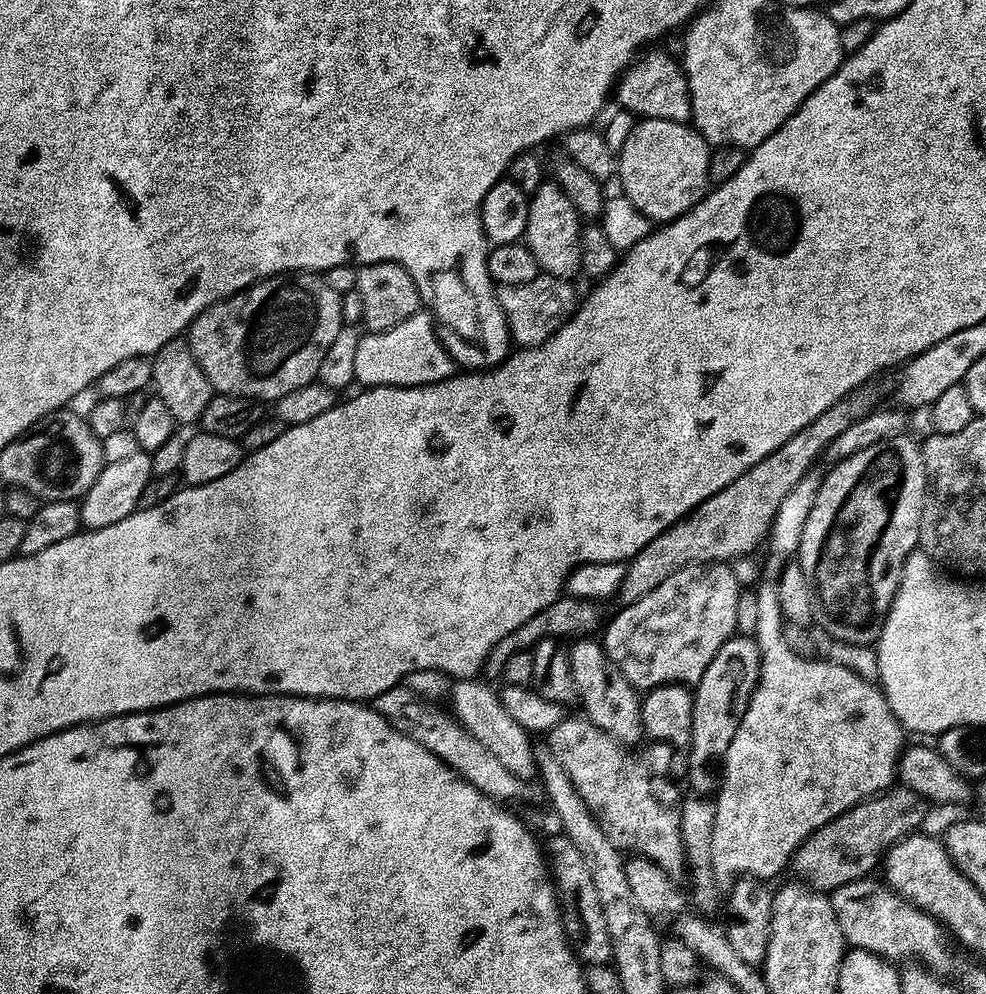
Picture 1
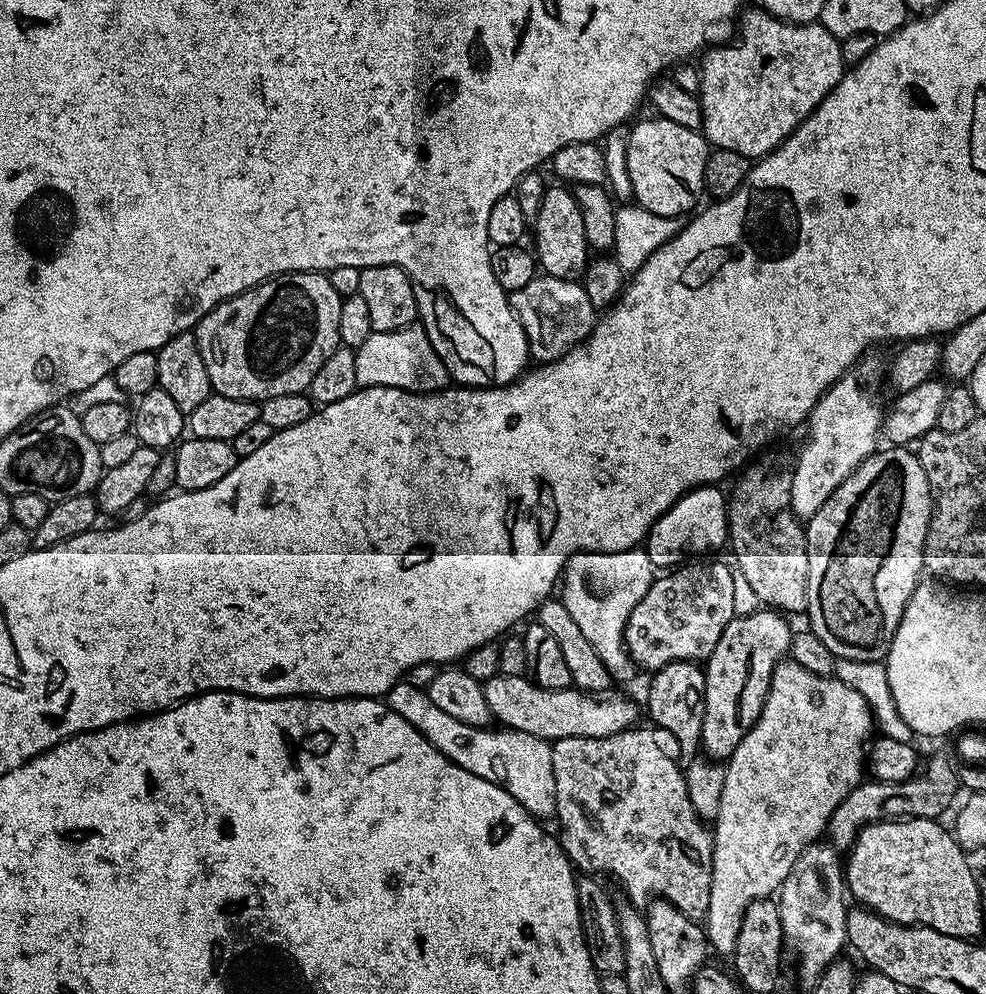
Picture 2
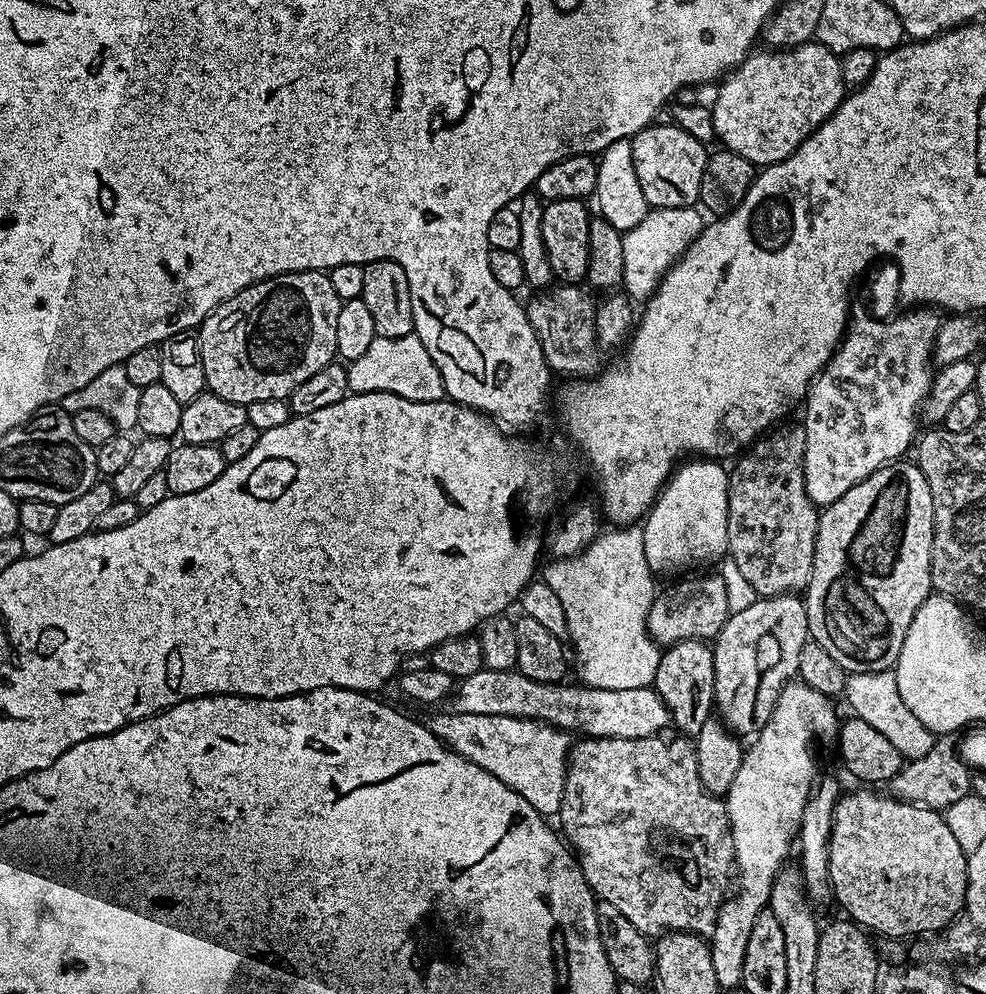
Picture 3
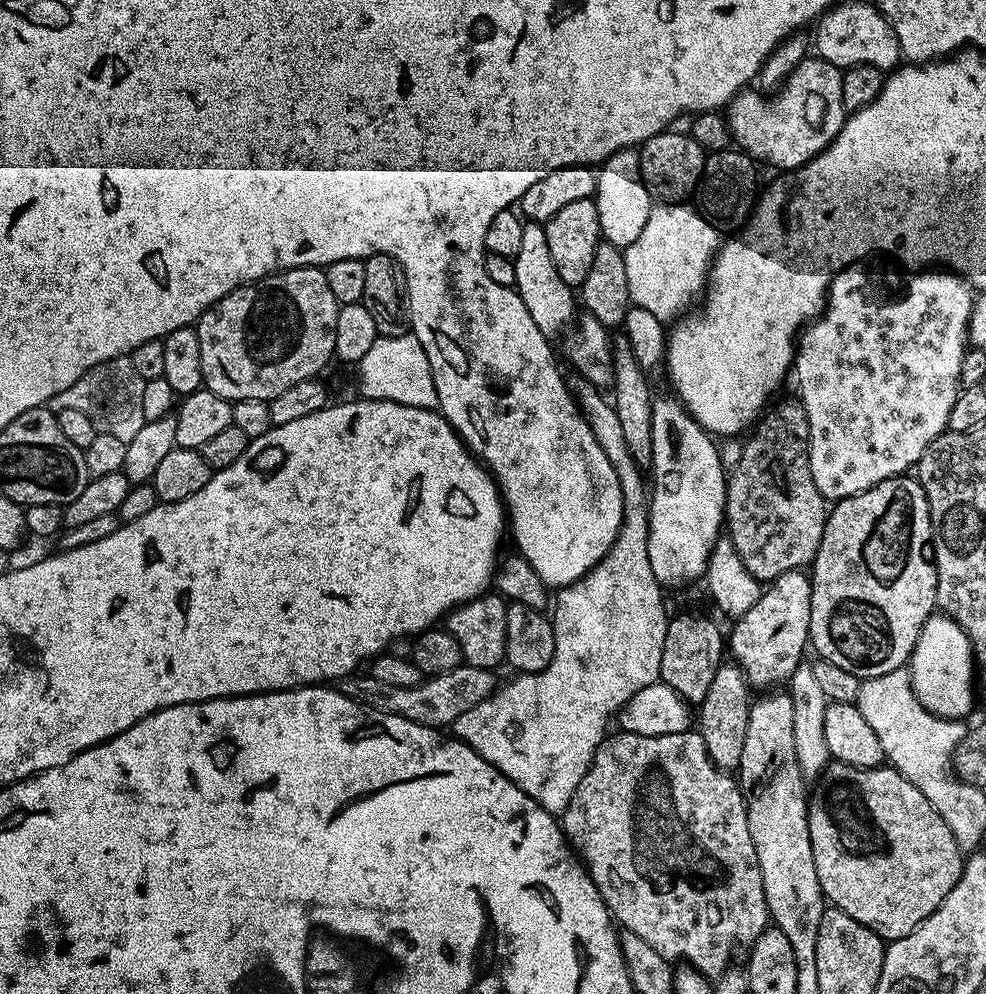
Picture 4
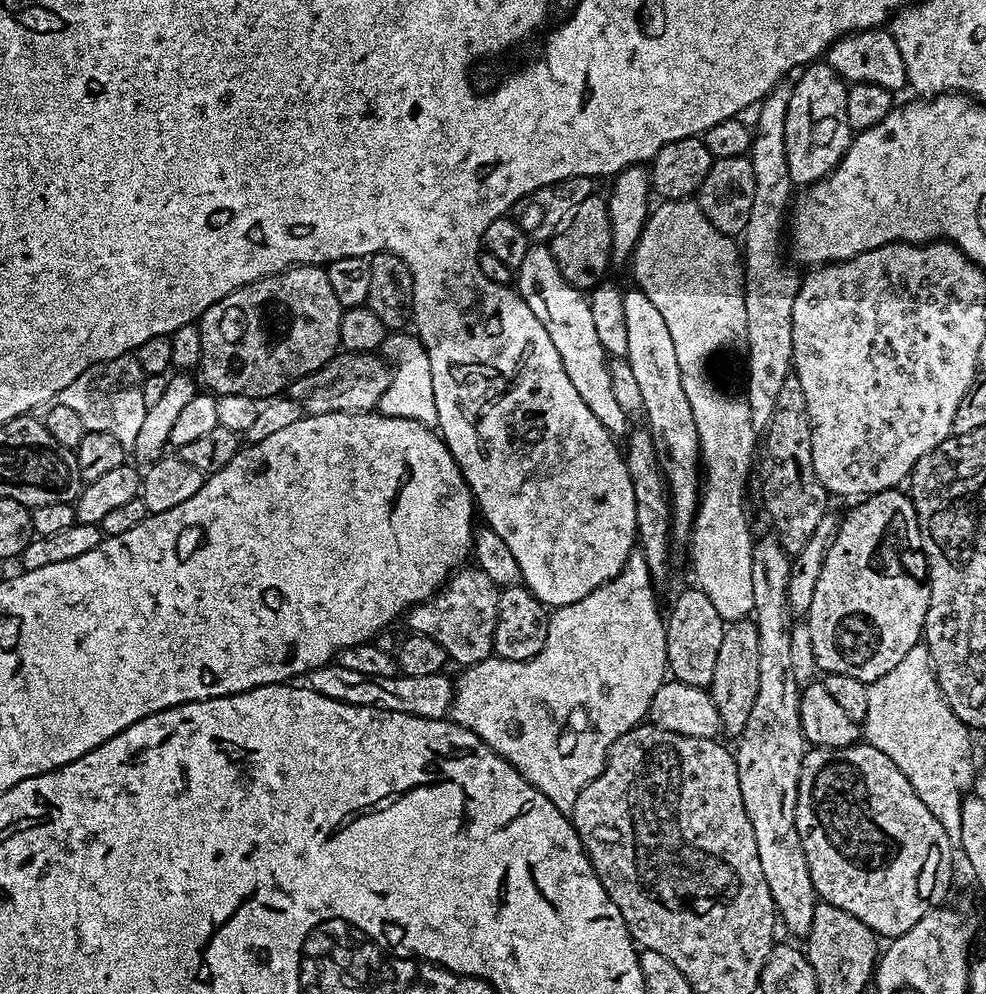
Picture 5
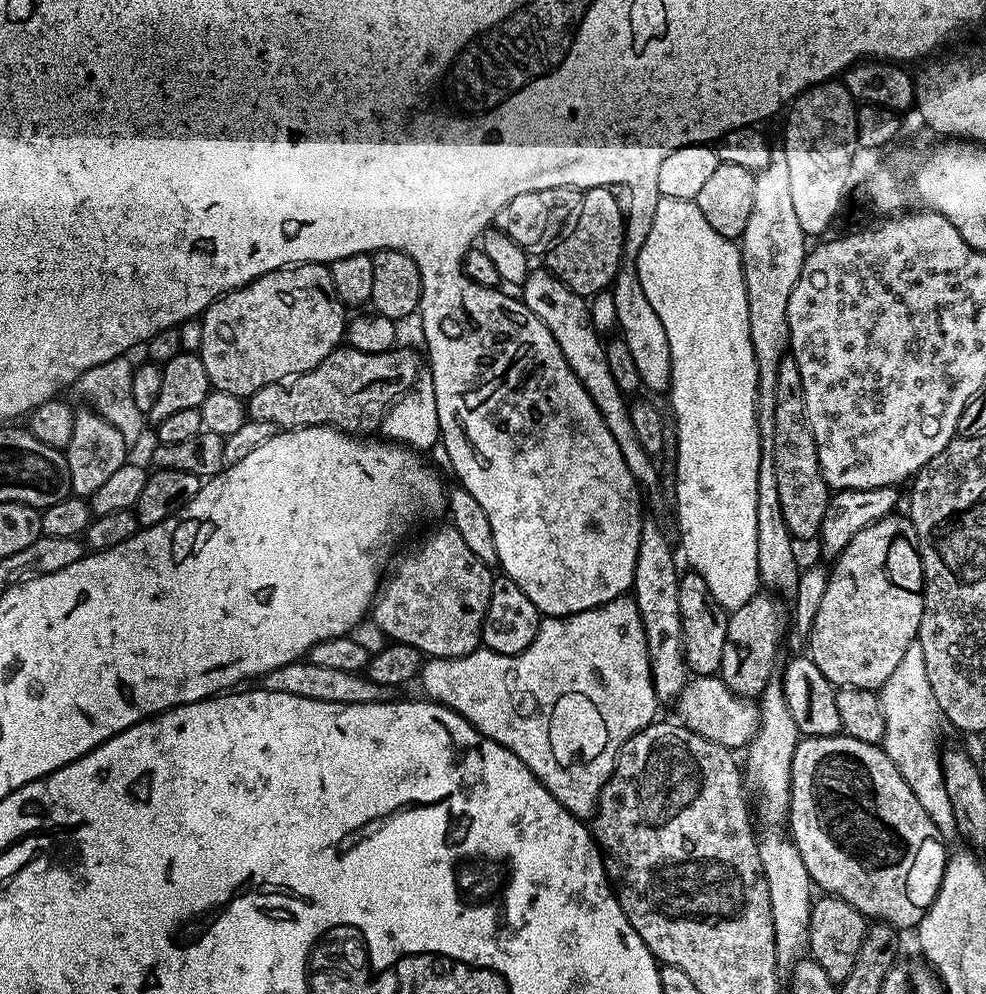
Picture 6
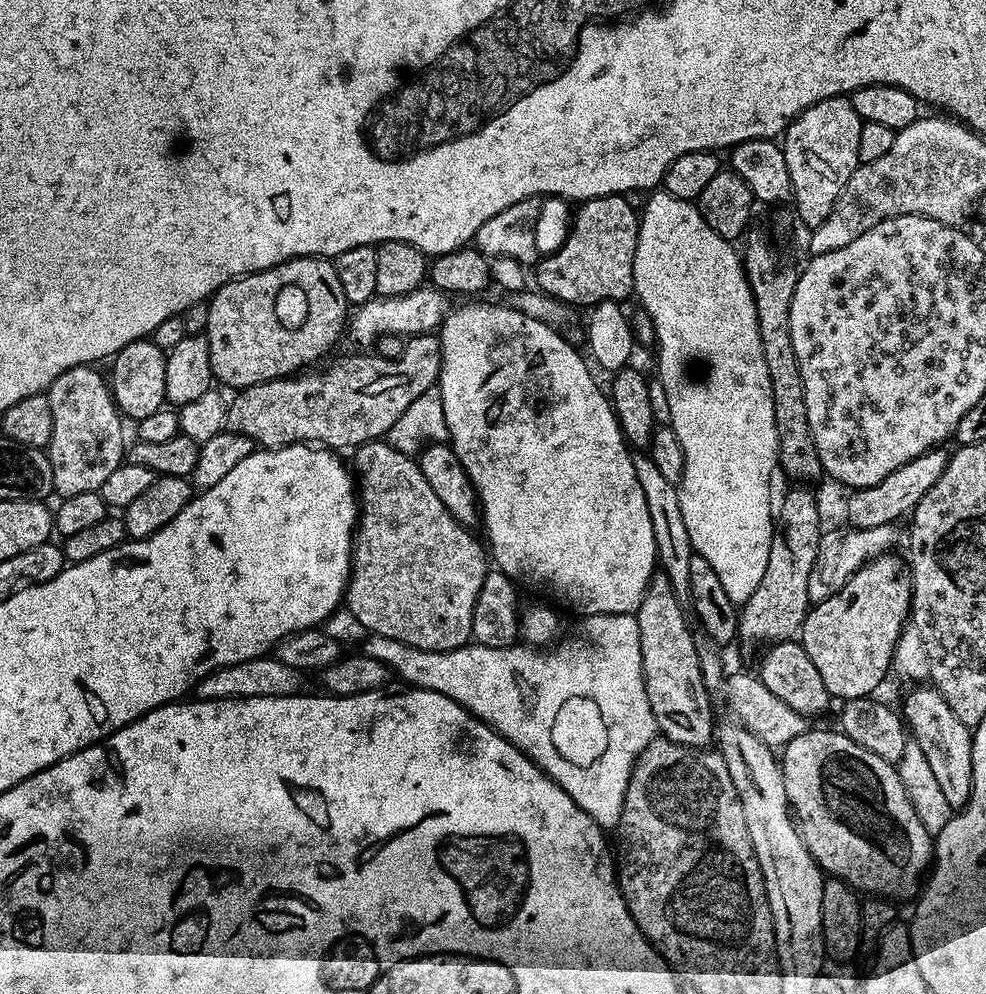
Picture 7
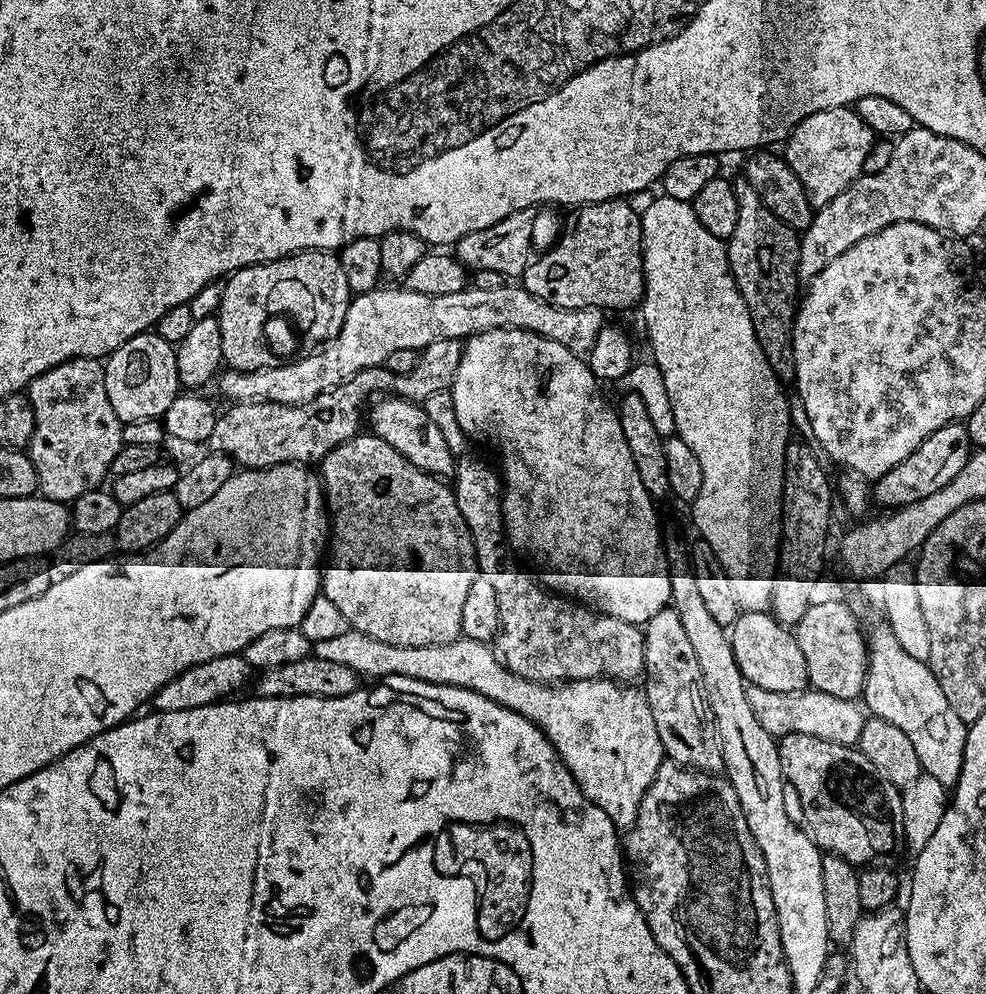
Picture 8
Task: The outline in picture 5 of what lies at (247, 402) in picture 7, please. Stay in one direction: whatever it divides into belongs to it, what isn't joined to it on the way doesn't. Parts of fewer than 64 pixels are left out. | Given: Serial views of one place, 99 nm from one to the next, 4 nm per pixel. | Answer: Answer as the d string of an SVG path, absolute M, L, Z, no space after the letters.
M340 350L321 368L314 370L314 374L295 380L286 392L310 416L331 412L371 412L379 405L382 394L386 394L391 377L391 368L379 355Z

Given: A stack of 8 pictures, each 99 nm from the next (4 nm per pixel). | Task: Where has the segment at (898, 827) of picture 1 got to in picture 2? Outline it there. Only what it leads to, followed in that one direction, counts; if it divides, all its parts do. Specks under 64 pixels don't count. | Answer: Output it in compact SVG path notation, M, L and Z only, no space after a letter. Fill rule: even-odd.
M936 754L925 761L922 774L908 779L904 783L882 783L866 780L858 785L839 804L831 816L826 829L826 836L832 847L839 852L851 851L857 835L867 824L881 819L926 819L943 817L943 813L960 791L959 773L953 768L949 758ZM923 772L925 776L923 776Z

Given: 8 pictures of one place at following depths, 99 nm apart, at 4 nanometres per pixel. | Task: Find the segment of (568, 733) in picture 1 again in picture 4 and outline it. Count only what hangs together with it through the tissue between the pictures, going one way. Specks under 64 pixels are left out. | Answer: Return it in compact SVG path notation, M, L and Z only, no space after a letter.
M623 730L617 731L617 733L617 736L612 736L613 734L605 735L604 741L602 741L596 748L594 758L590 762L590 766L586 770L582 782L578 782L578 790L574 790L574 798L570 798L568 808L562 813L564 835L567 836L569 845L571 845L571 847L578 853L579 859L582 861L584 867L587 868L588 874L594 882L594 886L600 892L600 896L604 900L604 905L607 906L608 911L612 913L615 923L619 925L621 929L638 934L638 938L642 938L642 942L654 946L654 950L658 950L658 954L662 954L664 960L669 962L683 962L685 965L697 968L703 976L718 978L733 963L732 951L734 951L739 944L744 944L744 946L751 945L752 941L758 939L758 937L764 933L765 928L769 927L770 924L768 907L766 906L766 894L762 890L762 874L760 873L760 867L758 866L758 854L754 850L754 838L750 838L746 796L743 796L743 794L740 793L742 788L738 783L737 777L729 774L725 769L719 768L719 766L717 766L717 764L710 758L710 754L706 750L706 742L702 742L699 731L689 730L686 732L679 732L678 734L658 734L657 736L634 734L633 732L625 732Z

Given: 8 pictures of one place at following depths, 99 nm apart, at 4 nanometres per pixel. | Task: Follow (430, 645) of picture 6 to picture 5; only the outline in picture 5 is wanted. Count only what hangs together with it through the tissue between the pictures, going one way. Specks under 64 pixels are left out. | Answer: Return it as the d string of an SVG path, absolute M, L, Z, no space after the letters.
M460 566L448 577L448 582L436 591L436 595L408 609L406 621L417 636L434 638L442 650L446 650L454 665L477 664L493 655L494 622L498 622L498 598L500 589L490 577L475 566Z

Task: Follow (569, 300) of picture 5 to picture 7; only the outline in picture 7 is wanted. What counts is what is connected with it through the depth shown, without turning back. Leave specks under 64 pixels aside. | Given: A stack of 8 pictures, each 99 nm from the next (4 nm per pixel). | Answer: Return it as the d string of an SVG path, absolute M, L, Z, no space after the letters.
M646 454L633 455L634 474L638 478L638 486L642 486L642 494L646 498L646 510L650 513L650 526L654 529L654 546L659 571L670 578L670 586L677 596L688 595L690 584L690 558L693 556L690 534L686 534L686 521L682 518L680 493L677 485L666 482L666 477L654 466L654 462Z

